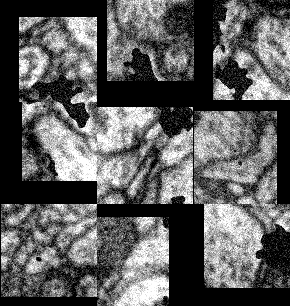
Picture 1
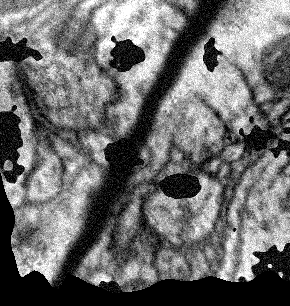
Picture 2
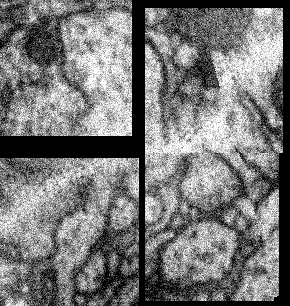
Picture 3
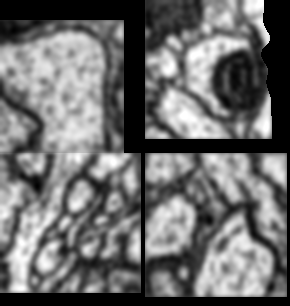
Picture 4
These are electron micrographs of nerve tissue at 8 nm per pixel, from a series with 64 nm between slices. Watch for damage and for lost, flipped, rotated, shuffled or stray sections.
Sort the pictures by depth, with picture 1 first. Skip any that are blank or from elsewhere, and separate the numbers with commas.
1, 4, 3, 2

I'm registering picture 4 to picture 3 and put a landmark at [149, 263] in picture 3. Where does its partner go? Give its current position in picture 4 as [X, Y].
[105, 252]

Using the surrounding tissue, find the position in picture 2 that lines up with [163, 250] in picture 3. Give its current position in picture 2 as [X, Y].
[155, 199]

